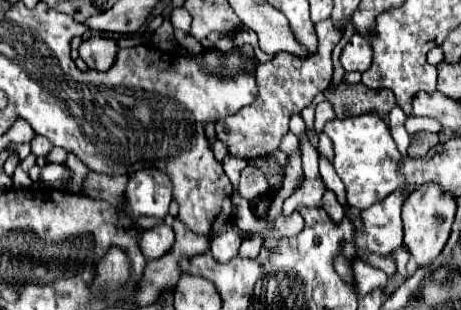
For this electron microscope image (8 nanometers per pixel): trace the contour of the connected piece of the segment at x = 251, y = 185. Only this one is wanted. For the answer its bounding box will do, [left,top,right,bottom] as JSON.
[238,167,268,199]

